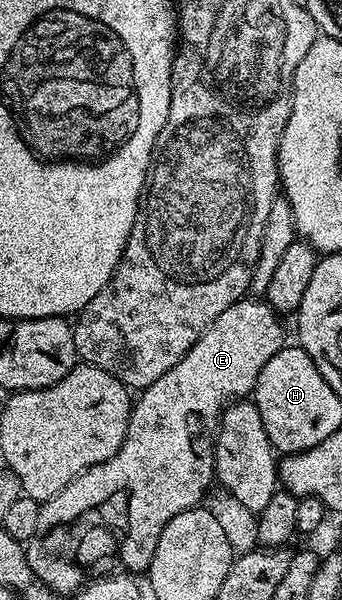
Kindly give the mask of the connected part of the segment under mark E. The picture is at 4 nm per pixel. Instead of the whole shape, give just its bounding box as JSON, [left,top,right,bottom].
[39,296,285,572]

